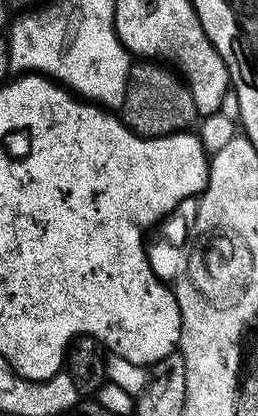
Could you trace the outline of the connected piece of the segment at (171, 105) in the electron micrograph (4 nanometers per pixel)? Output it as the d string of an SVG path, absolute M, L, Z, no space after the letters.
M149 61L146 67L134 66L129 73L129 84L123 105L119 108L119 118L126 127L145 139L158 139L168 135L177 135L180 131L189 131L198 122L195 97L180 74L174 73L168 66Z

